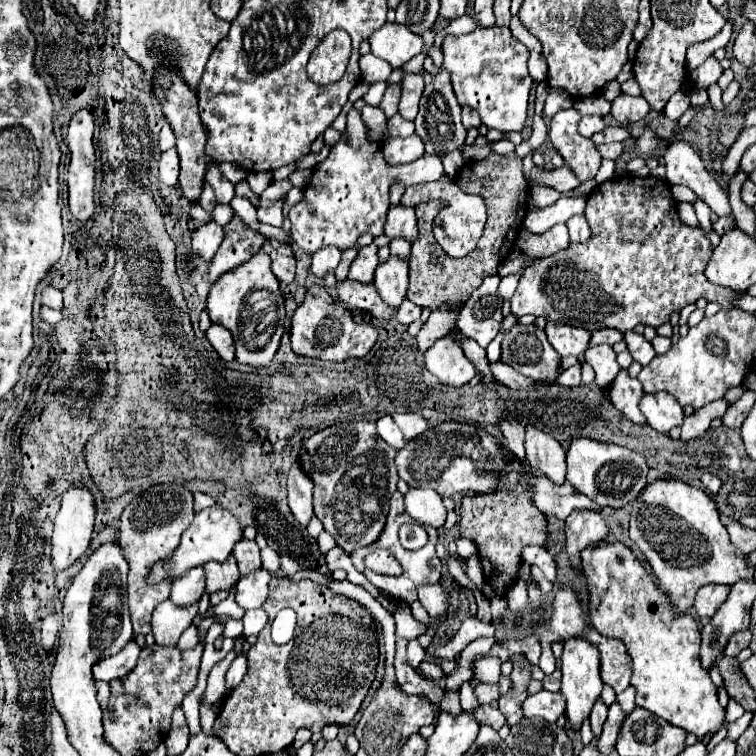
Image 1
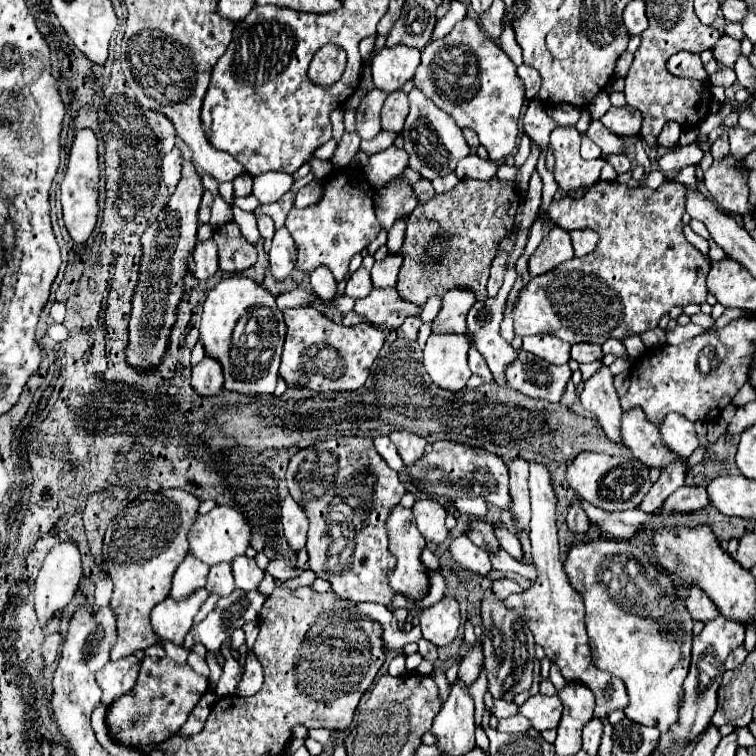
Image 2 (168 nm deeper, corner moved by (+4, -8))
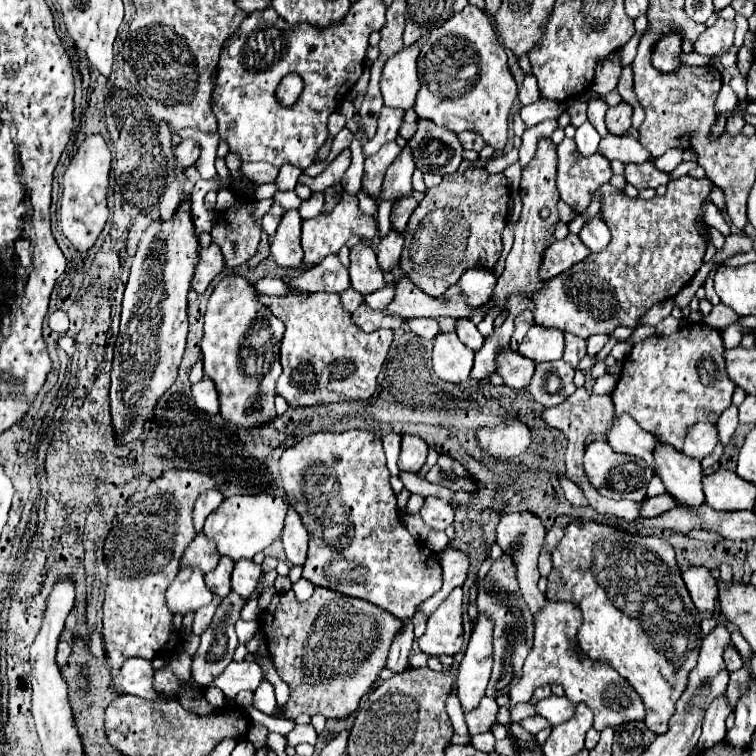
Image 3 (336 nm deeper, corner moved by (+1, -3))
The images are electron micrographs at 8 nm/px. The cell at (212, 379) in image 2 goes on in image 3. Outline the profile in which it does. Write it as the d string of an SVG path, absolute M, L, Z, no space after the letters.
M202 377L198 383L194 383L192 397L198 409L206 413L218 413L218 395L216 395L216 385L212 383L212 379Z

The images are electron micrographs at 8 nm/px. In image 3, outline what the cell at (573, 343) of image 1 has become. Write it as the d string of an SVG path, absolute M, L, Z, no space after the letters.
M532 325L526 337L522 339L518 353L524 357L542 363L562 359L564 353L564 333L558 329L544 329L540 325Z

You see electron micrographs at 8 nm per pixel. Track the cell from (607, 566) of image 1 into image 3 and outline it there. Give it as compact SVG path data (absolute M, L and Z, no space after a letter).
M574 521L566 527L564 531L564 537L562 541L558 543L556 551L552 553L552 573L548 575L548 591L546 591L548 599L558 599L558 601L574 601L576 605L580 605L582 609L582 615L584 615L584 623L582 627L578 629L578 645L584 653L590 655L592 661L606 661L610 663L622 677L626 677L630 681L630 685L634 687L634 691L642 697L644 701L644 707L646 707L646 727L654 733L666 733L666 723L668 719L672 717L672 711L674 711L674 705L672 705L672 683L664 677L664 675L688 675L694 665L696 665L696 659L698 659L698 647L700 647L700 641L702 641L702 631L700 631L700 613L696 611L690 595L688 595L688 589L682 581L682 575L680 575L680 569L676 565L676 557L674 557L674 549L670 543L666 543L664 539L658 539L658 537L640 537L640 535L630 535L630 533L624 533L616 527L610 527L606 523L596 523L596 521Z

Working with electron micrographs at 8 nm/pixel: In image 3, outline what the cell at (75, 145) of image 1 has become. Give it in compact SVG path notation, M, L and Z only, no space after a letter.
M94 133L84 139L80 149L76 151L76 157L72 157L66 173L64 173L64 193L62 193L62 205L60 205L60 223L64 235L70 239L70 243L78 251L88 251L100 231L104 229L104 223L108 219L108 207L106 207L106 195L108 195L108 173L110 173L110 151L106 147L106 141L102 135Z

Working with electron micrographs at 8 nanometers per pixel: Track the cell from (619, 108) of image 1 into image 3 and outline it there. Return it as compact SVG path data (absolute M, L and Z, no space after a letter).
M620 103L616 107L610 107L606 111L606 127L610 133L614 135L624 135L628 133L628 129L632 127L632 105L628 103Z

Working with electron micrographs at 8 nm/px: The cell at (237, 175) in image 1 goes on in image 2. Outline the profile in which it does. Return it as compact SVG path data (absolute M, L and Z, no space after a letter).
M249 174L239 176L233 184L235 184L235 196L249 196L253 190L253 176Z

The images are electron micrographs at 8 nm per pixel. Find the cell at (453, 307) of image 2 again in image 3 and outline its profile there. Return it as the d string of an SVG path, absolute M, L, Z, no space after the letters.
M480 267L480 269L468 269L460 281L460 295L464 295L464 299L468 299L468 303L472 303L472 307L480 307L484 303L488 303L488 299L492 297L492 291L496 287L496 277L492 271Z

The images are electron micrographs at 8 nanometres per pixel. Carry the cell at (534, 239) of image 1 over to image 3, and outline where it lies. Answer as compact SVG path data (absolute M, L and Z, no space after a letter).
M568 233L566 239L550 243L548 251L544 251L544 263L540 265L540 277L544 281L548 281L548 279L560 275L562 271L566 271L568 267L572 267L574 263L586 259L588 255L590 255L590 251L588 251L588 247L584 247L580 237Z

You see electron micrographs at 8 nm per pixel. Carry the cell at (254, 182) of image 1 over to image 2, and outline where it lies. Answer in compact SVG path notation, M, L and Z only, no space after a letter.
M265 172L265 174L259 174L259 176L255 176L253 196L261 204L277 202L285 192L291 190L293 182L295 182L293 176L285 174L285 172Z

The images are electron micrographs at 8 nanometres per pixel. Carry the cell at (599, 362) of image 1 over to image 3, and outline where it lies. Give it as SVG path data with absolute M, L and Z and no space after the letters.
M614 415L606 441L612 445L614 451L640 457L654 469L654 461L652 461L654 435L640 429L630 415Z

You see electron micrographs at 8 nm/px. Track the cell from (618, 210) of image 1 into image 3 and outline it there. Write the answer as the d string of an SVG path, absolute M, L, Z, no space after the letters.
M684 175L680 179L674 179L668 183L666 195L658 197L654 195L652 199L632 199L628 197L622 189L612 187L610 183L604 183L600 191L596 191L594 197L600 197L600 215L604 223L608 225L612 233L612 241L608 247L596 255L588 255L584 261L576 263L568 271L552 277L552 281L544 281L544 287L532 295L534 303L534 323L542 327L552 327L560 331L574 333L582 339L588 339L598 333L610 335L616 327L638 327L642 315L656 303L672 299L686 283L696 275L696 271L704 263L704 253L706 253L706 241L700 237L696 229L696 221L702 217L702 201L710 195L712 183L708 179L694 179L690 175Z

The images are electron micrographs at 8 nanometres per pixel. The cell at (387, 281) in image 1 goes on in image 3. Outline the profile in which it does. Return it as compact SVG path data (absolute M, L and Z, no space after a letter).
M394 229L378 245L378 263L386 275L386 283L392 277L392 267L396 267L400 261L402 245L404 245L404 235L394 231Z

